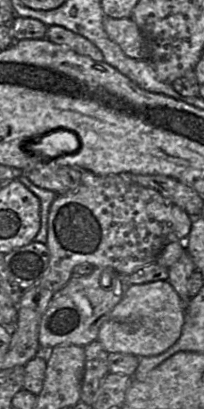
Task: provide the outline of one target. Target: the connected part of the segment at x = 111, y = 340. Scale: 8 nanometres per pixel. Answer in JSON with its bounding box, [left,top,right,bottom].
[97,280,186,358]

